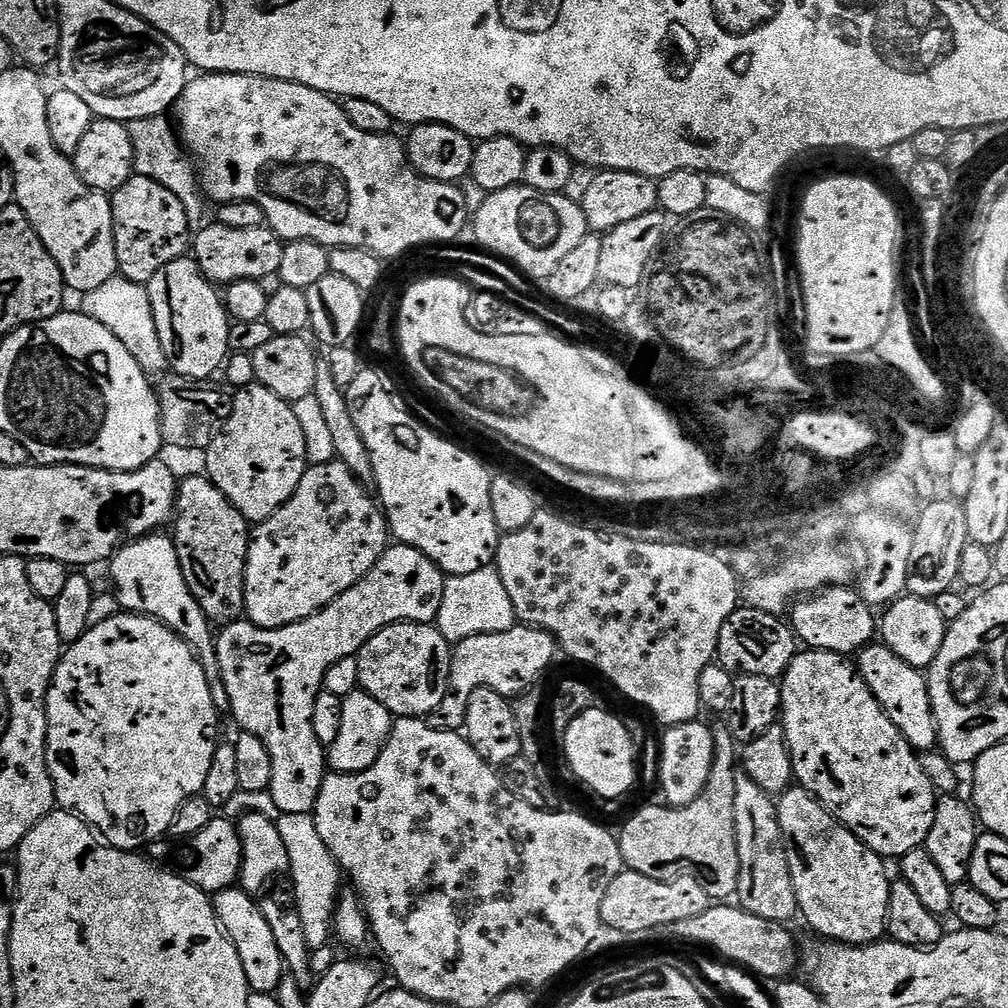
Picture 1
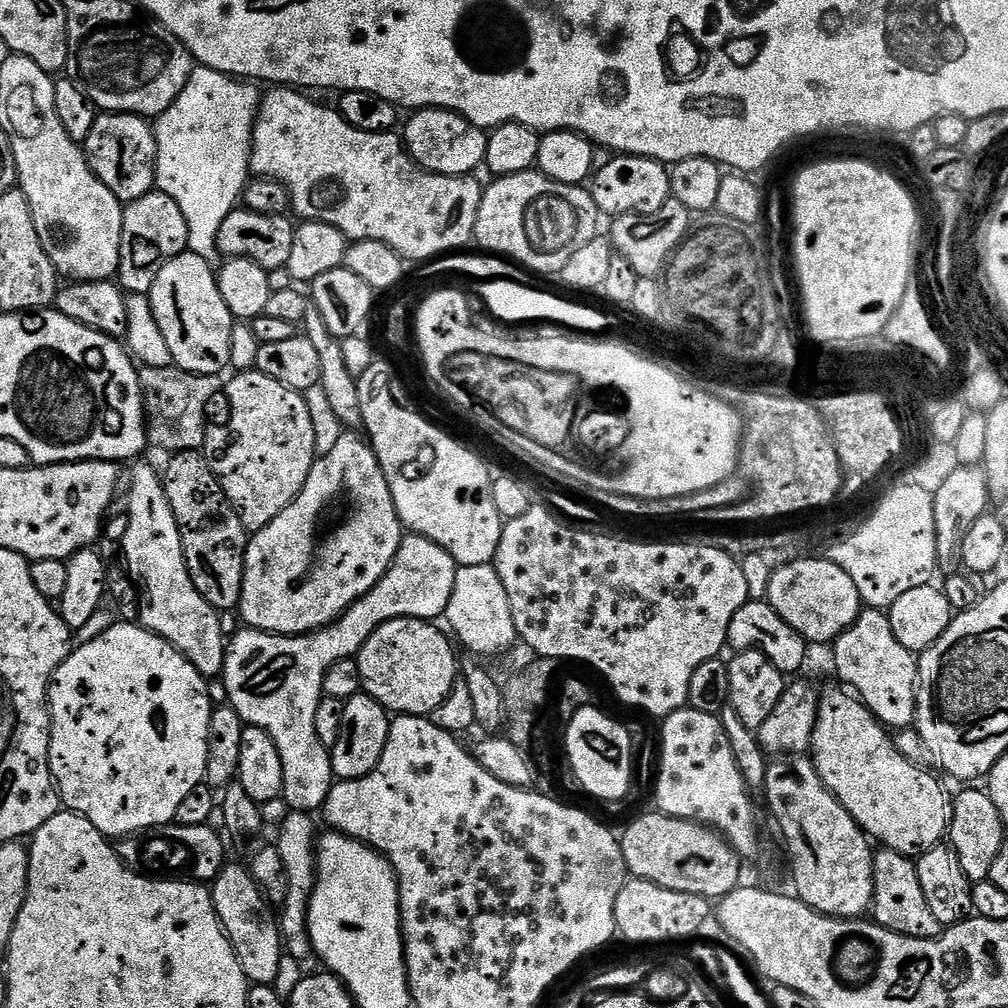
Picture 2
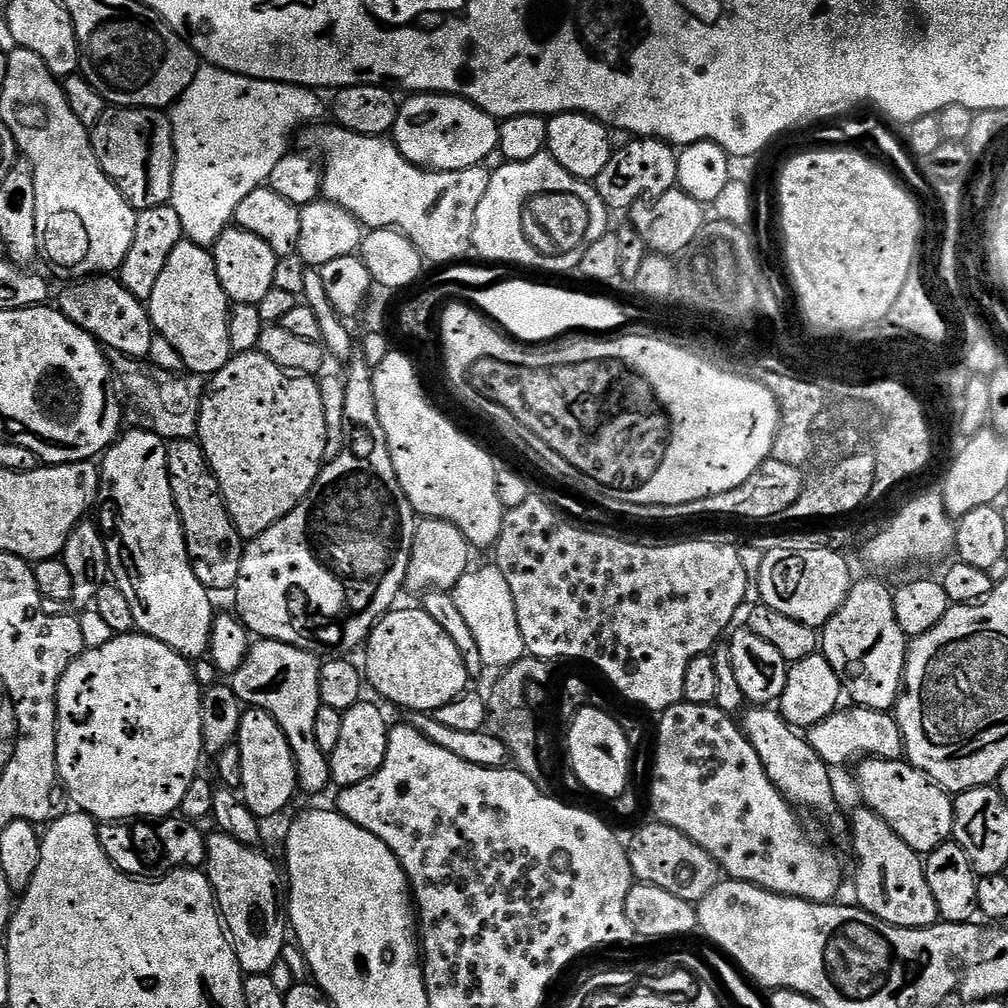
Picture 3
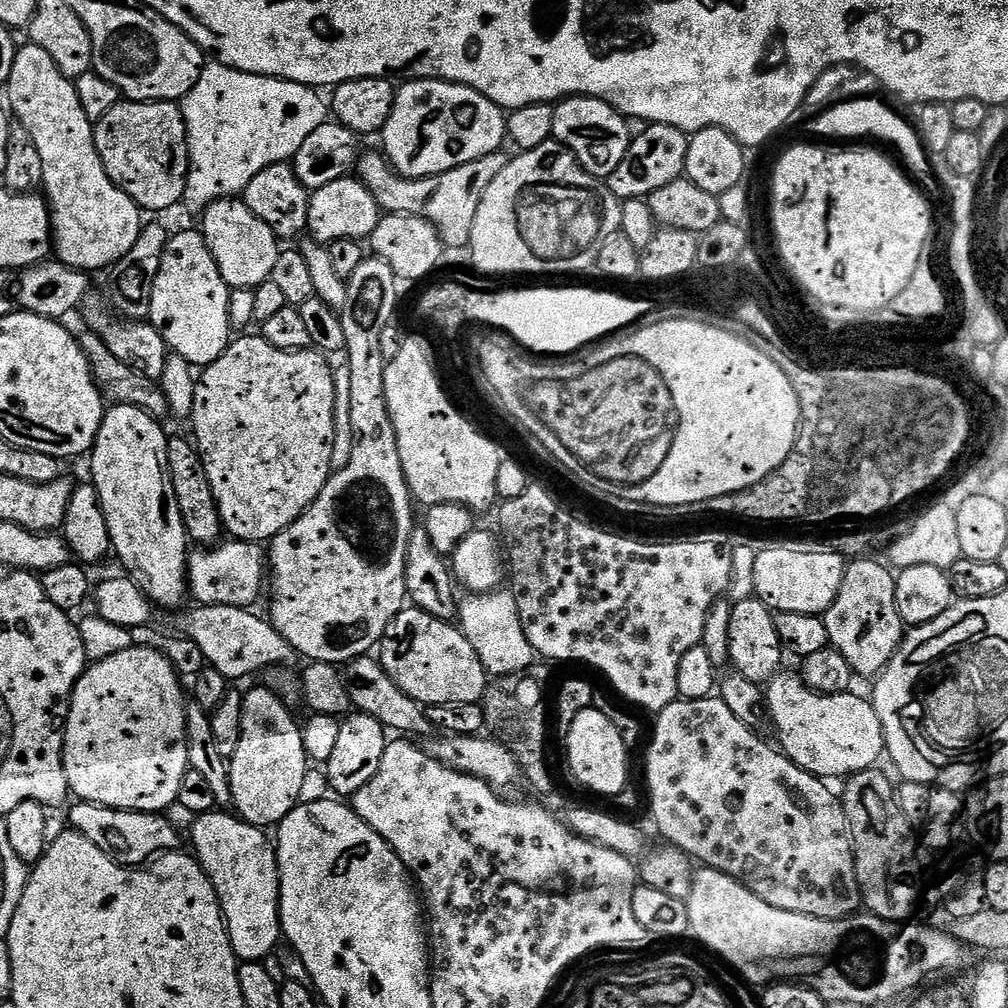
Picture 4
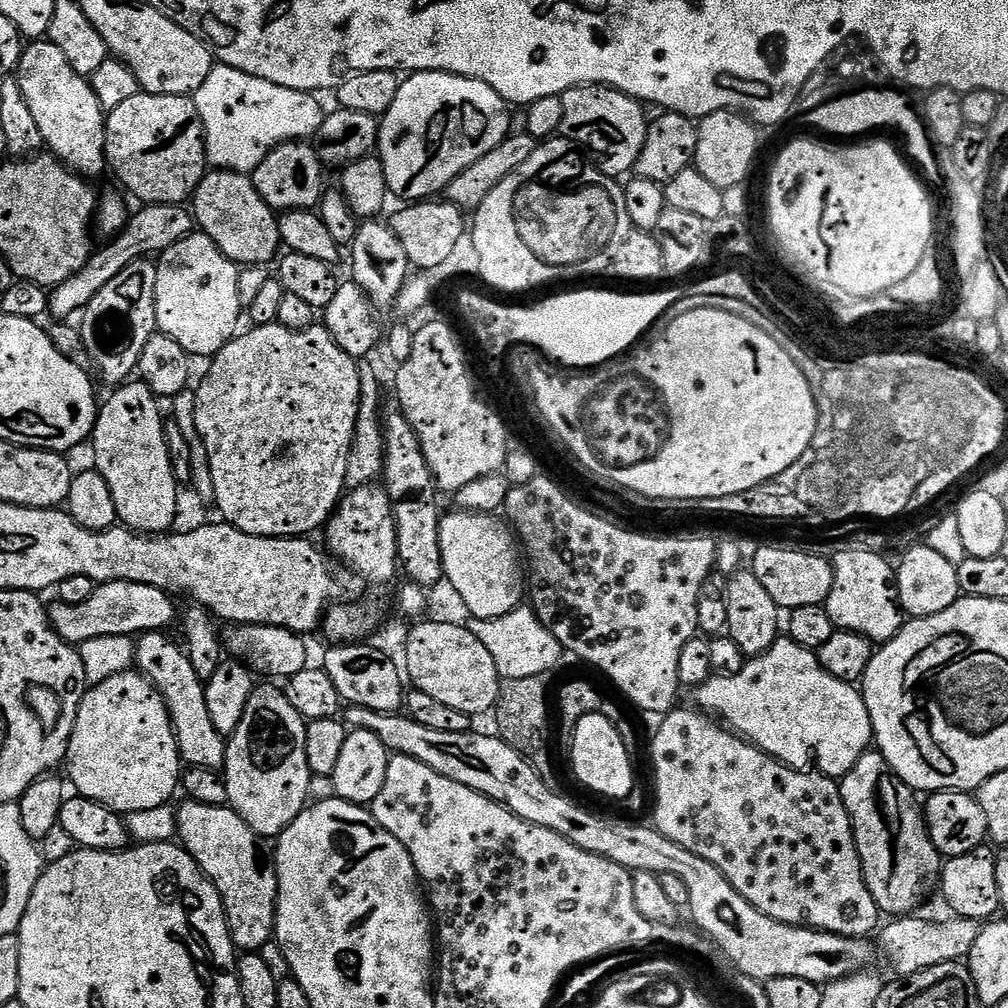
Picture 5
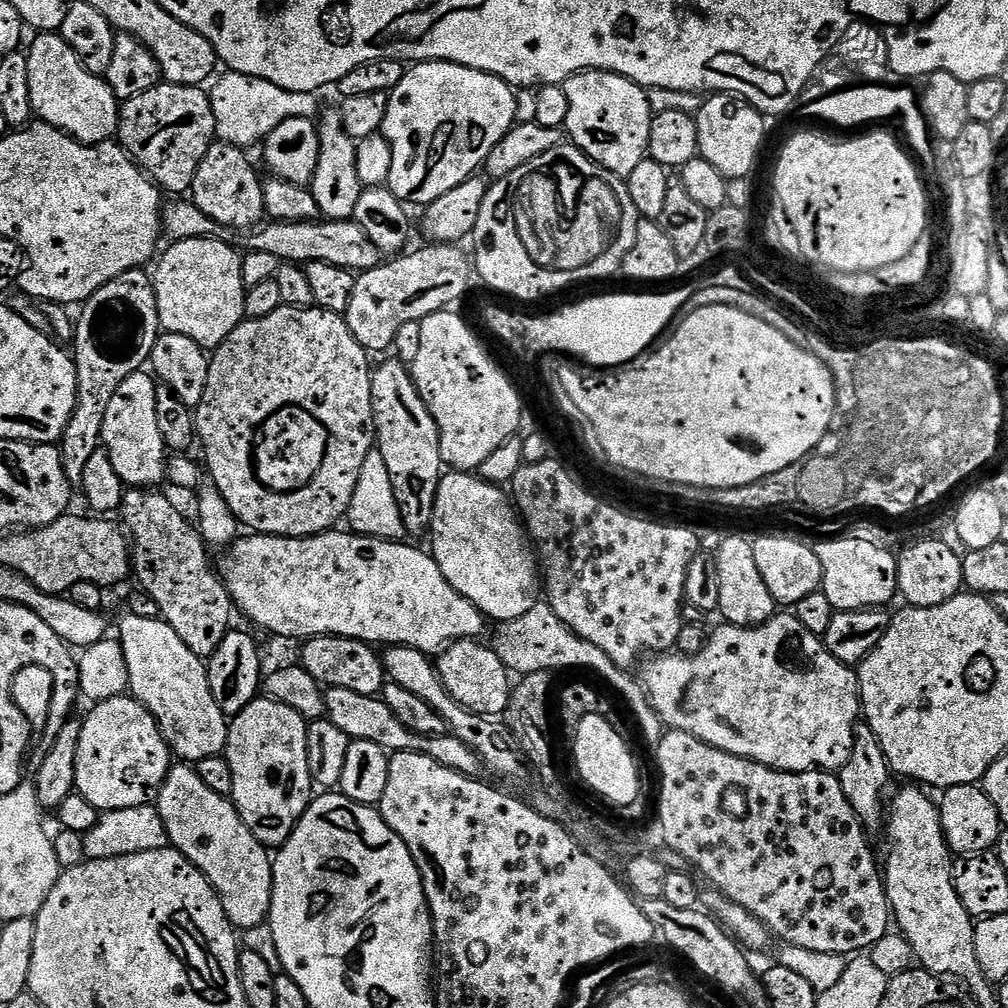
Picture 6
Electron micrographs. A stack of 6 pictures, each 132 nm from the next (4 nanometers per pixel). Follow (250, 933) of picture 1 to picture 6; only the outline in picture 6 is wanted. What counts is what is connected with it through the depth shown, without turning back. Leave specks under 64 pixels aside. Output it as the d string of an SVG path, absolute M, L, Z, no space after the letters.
M176 766L169 771L164 785L154 801L162 814L162 822L166 826L166 834L171 847L177 848L182 855L196 867L203 876L208 877L212 889L222 902L222 910L226 910L226 918L237 930L256 927L268 919L268 911L272 905L272 861L269 849L265 848L254 834L242 822L235 804L229 797L214 794L202 778L198 778L195 767Z

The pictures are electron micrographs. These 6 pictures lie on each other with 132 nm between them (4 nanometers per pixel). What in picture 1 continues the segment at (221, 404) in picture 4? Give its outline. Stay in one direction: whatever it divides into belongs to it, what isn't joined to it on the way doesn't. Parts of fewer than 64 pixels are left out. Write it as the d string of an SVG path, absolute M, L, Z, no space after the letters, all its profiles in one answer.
M251 383L241 388L232 400L232 413L224 424L224 429L213 435L210 446L206 450L208 469L206 475L235 508L242 513L245 520L259 522L270 518L298 490L298 482L302 482L302 474L310 467L306 454L306 437L302 434L302 426L294 414L292 404L278 398L261 384Z

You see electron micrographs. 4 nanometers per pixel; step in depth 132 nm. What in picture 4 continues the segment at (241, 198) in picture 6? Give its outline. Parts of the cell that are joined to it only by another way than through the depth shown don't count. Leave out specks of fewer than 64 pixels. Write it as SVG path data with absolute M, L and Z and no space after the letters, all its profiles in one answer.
M229 198L216 200L202 213L204 225L204 241L210 246L210 254L214 254L214 262L218 262L218 274L226 282L226 286L233 288L256 289L262 282L271 280L274 266L278 262L282 251L282 241L246 206L243 199Z

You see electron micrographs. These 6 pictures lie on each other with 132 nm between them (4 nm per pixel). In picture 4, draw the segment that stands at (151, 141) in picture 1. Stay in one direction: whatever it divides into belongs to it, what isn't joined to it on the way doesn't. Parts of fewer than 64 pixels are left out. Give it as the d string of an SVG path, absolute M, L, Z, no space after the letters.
M205 63L198 82L194 82L194 86L182 101L186 134L188 135L188 181L186 182L183 203L185 205L189 204L196 211L196 214L203 213L204 209L209 208L216 200L239 197L246 190L246 186L250 186L250 182L254 182L254 177L257 174L262 174L262 170L266 170L266 166L291 161L292 157L298 154L298 149L301 148L302 142L306 142L306 138L310 138L310 134L314 134L314 130L318 130L318 126L322 126L329 119L329 105L326 103L325 97L323 100L316 92L319 91L315 87L299 84L298 82L290 82L289 80L280 80L277 76L259 76L258 74L250 74L242 70L228 68L225 64Z

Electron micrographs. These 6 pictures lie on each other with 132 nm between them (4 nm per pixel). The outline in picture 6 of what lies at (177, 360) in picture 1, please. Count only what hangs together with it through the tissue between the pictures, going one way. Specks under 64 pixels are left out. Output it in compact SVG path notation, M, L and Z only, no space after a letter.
M210 236L177 240L167 246L165 252L163 249L159 253L154 271L161 329L186 334L198 346L215 350L245 319L241 253L233 245Z

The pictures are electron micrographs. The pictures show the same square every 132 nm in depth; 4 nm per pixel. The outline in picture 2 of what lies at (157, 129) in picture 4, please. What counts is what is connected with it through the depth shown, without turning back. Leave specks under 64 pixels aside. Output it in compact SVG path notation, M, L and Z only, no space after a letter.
M130 112L97 115L82 147L90 170L120 199L121 205L134 202L156 188L156 133L145 117Z

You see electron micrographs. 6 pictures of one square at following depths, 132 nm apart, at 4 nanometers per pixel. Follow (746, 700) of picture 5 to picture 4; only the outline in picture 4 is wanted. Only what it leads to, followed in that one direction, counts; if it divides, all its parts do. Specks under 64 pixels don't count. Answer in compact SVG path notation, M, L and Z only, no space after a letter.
M781 671L766 686L766 703L771 727L776 727L779 747L811 776L851 778L858 772L877 767L885 755L882 722L871 699L852 696L851 691L836 696L815 692L799 674Z

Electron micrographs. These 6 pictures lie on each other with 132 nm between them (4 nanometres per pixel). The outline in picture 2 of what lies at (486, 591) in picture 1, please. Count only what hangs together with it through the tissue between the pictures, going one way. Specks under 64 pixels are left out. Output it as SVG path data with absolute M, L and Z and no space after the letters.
M492 564L457 567L447 620L452 627L451 635L480 656L494 656L504 652L518 640L514 614L510 614L510 598L506 598L506 586L502 586L502 578L498 578L498 570Z

